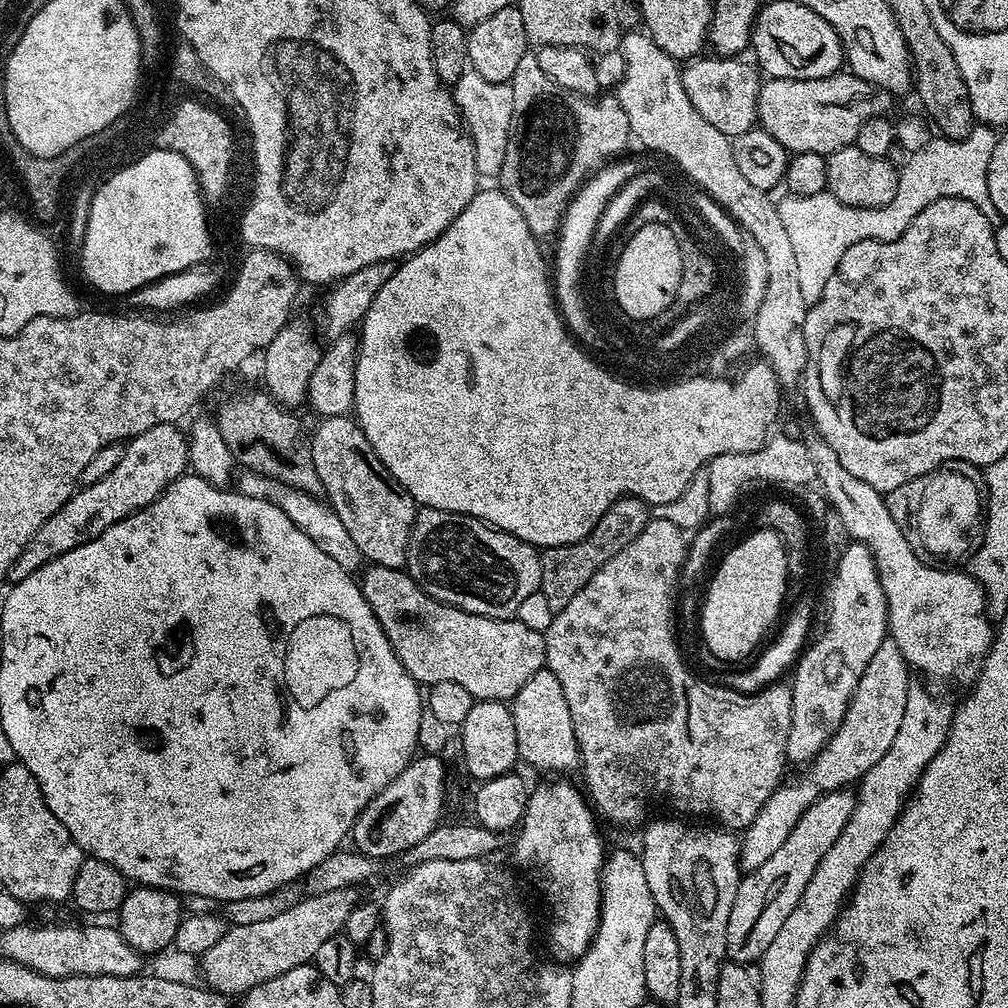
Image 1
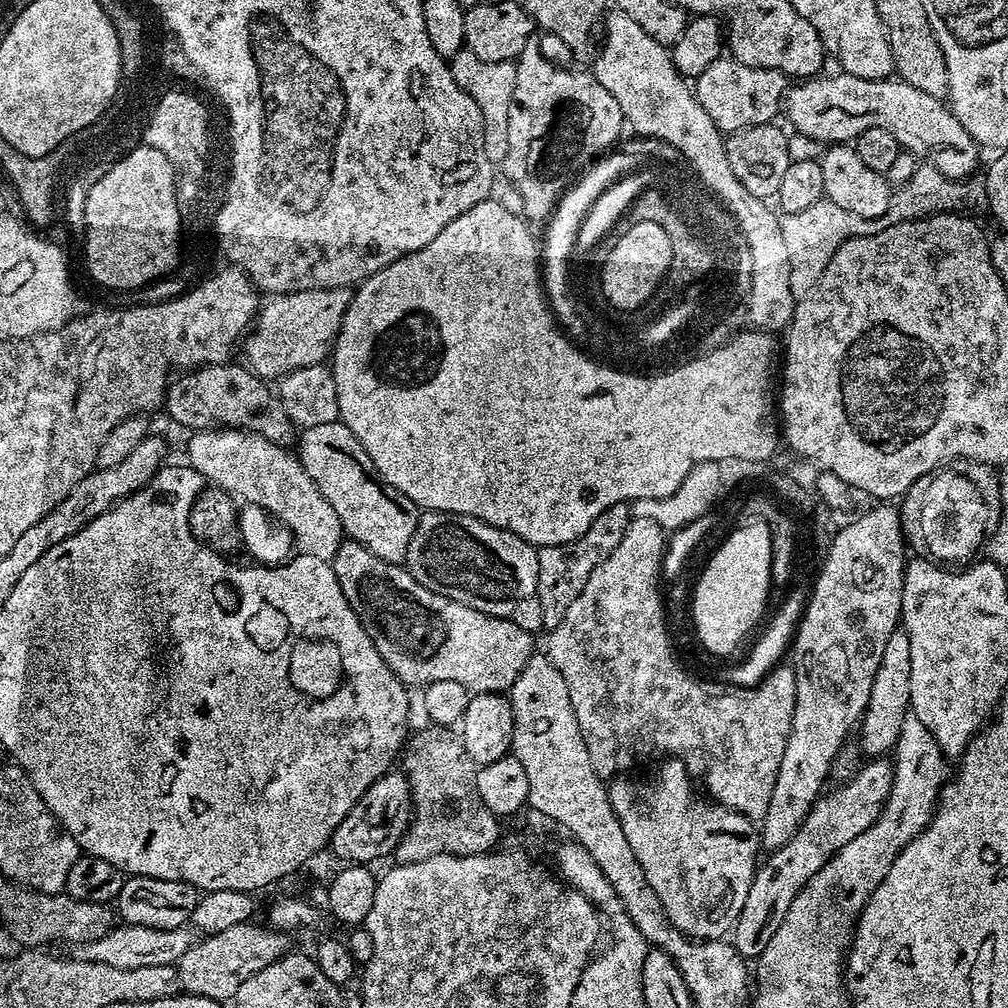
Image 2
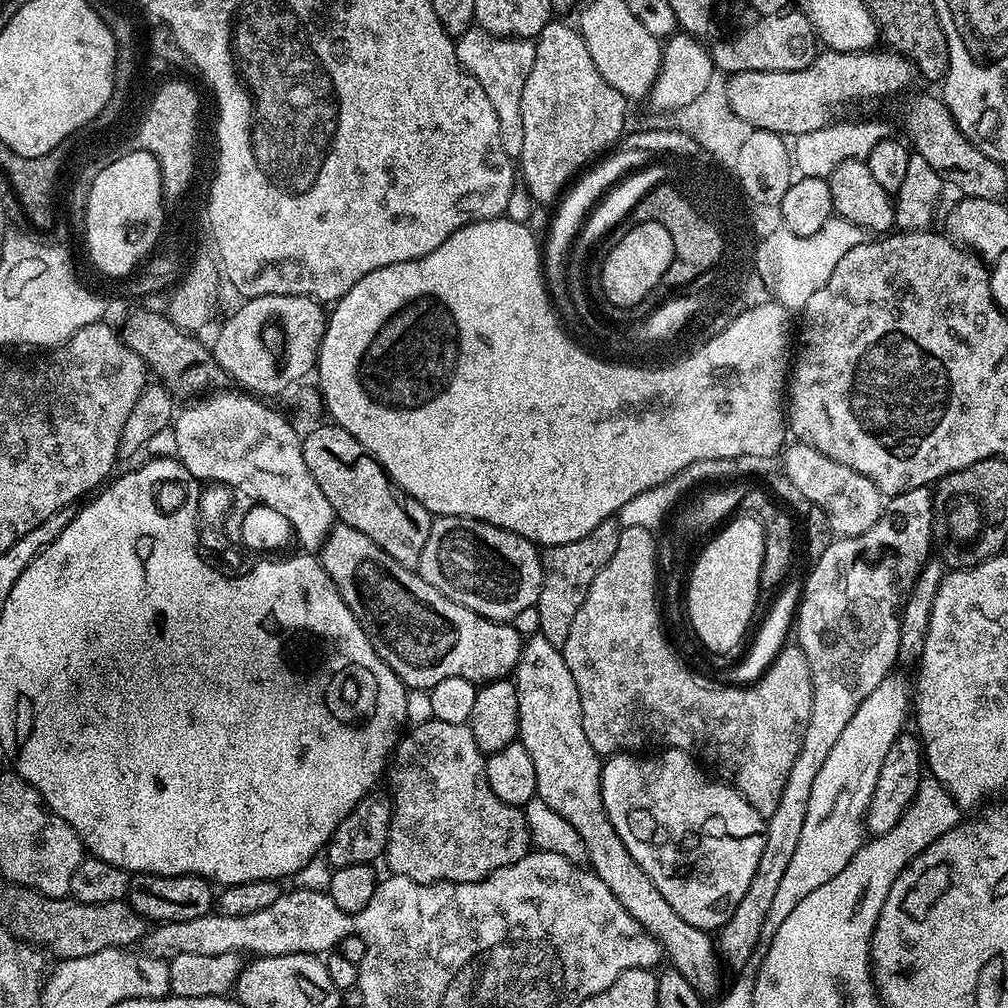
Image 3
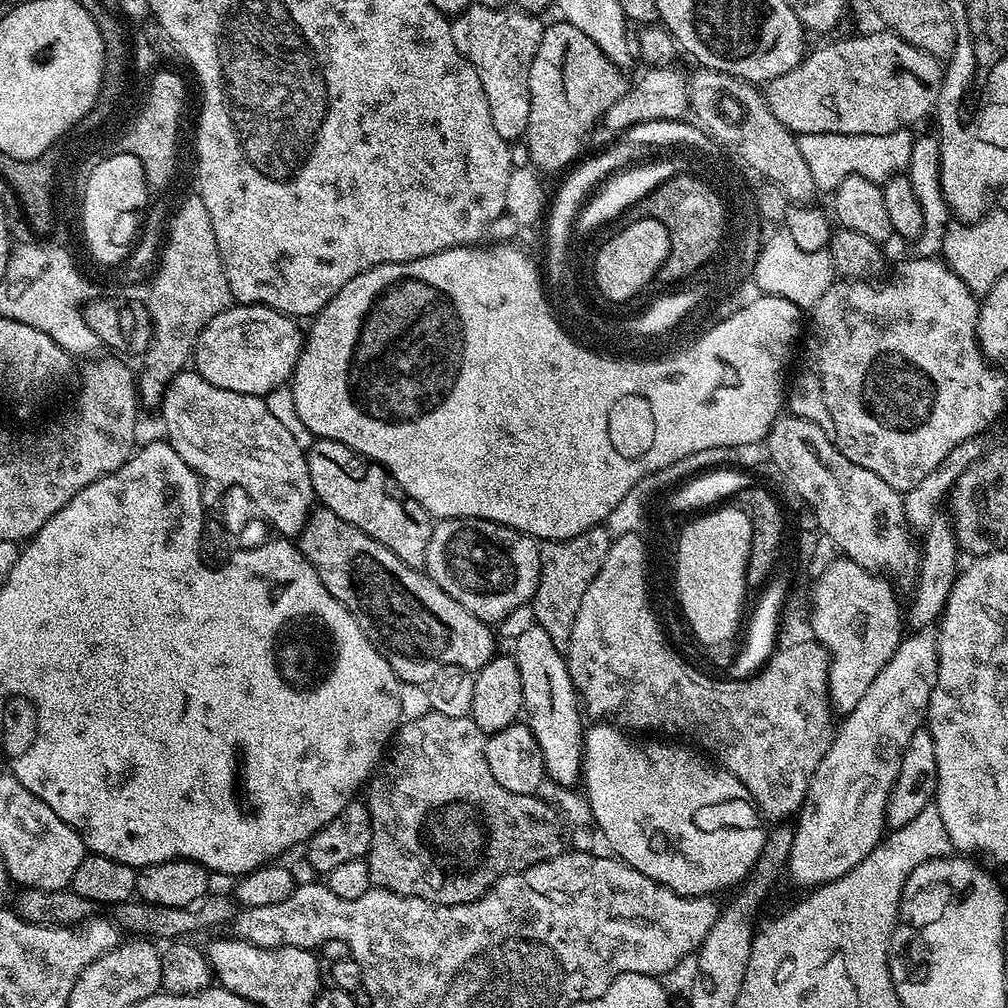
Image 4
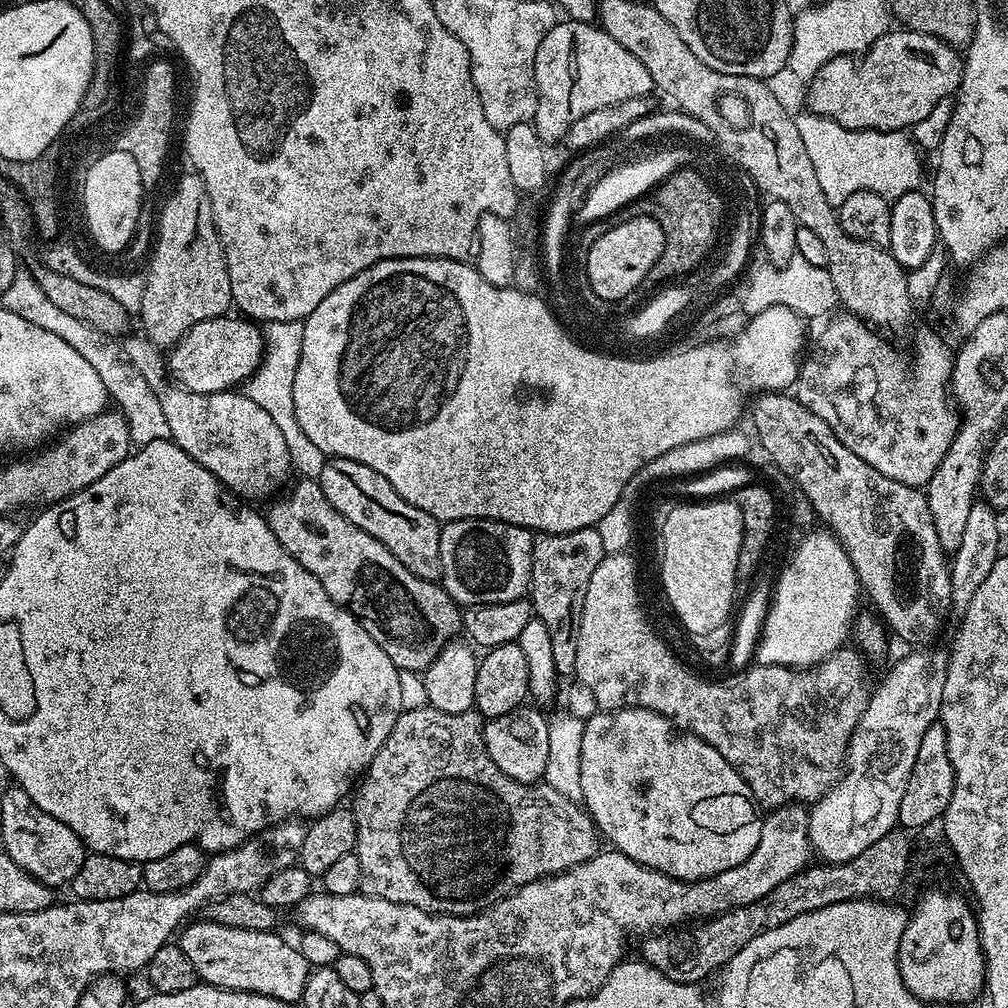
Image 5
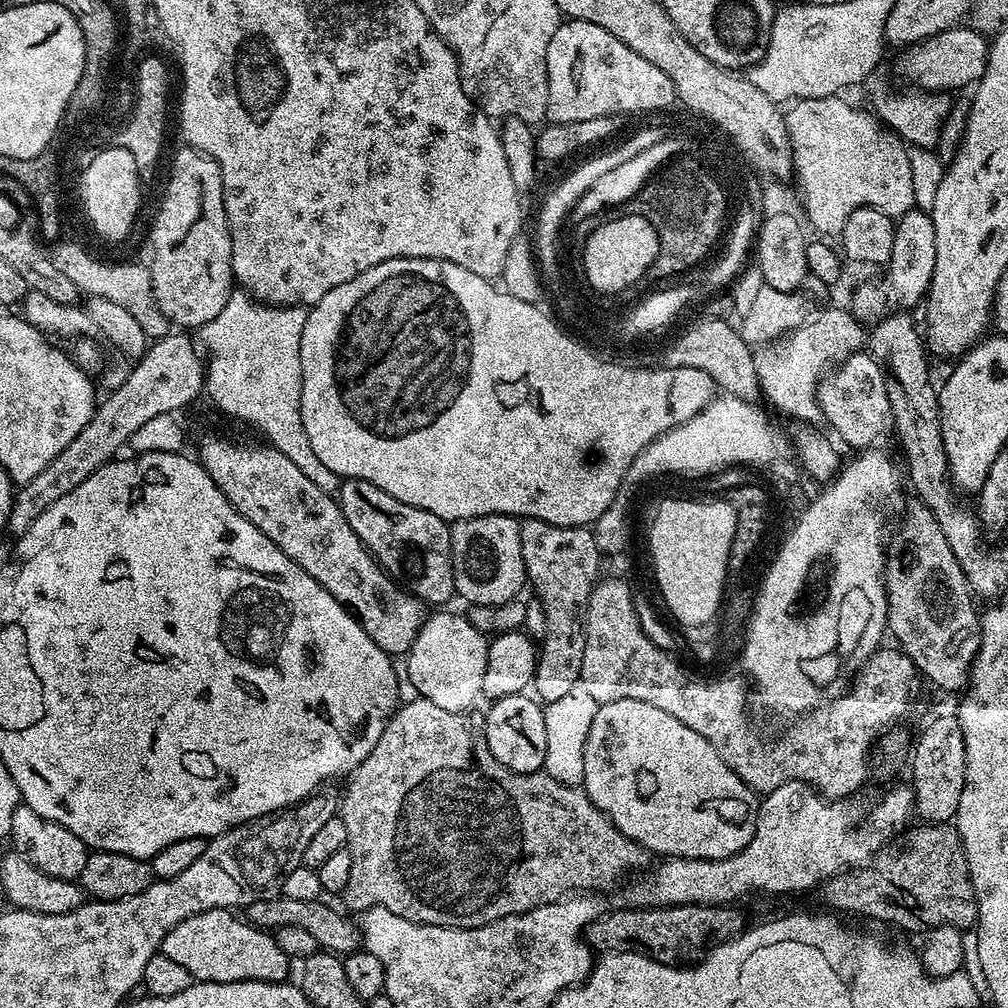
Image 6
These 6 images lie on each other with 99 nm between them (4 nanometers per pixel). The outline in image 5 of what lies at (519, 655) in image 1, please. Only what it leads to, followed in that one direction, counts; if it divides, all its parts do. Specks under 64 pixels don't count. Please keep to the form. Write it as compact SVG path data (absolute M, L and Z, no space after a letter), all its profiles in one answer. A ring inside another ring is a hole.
M300 478L297 481L296 485L293 483L283 495L269 503L273 504L266 511L266 519L270 530L274 530L274 538L278 538L286 554L294 557L307 572L318 578L318 582L322 582L322 590L330 594L335 604L351 612L362 630L366 630L366 634L370 634L370 638L374 638L374 642L386 650L386 658L390 658L396 668L423 673L438 658L440 651L461 635L461 605L437 581L423 580L418 578L418 574L406 570L406 566L402 566L402 562L398 562L398 558L394 558L394 554L390 554L390 550L378 542L378 538L366 534L366 530L358 530L358 526L338 514L338 510L330 506L330 498L322 494L319 479Z

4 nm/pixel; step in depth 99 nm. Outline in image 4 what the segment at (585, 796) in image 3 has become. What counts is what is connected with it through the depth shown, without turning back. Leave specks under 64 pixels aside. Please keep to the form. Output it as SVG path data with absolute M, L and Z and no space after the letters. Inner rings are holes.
M535 623L516 638L514 647L518 674L522 674L523 715L538 742L538 750L542 750L547 779L572 788L582 776L586 724L580 721L582 708L568 673L565 653L557 650L546 630Z

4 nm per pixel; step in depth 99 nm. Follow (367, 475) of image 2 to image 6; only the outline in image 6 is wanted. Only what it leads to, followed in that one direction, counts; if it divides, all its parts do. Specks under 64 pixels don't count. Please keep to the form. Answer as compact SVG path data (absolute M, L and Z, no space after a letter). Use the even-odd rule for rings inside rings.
M341 479L338 503L346 522L350 522L350 530L354 530L354 534L358 534L364 547L380 561L389 573L400 572L399 579L403 581L408 591L413 592L418 599L424 601L425 605L444 606L447 605L444 603L448 599L456 596L452 551L450 550L452 529L449 521L438 518L438 514L430 514L430 510L406 506L406 502L398 502L398 498L390 498L390 494L386 494L386 490L378 490L378 486L365 480Z

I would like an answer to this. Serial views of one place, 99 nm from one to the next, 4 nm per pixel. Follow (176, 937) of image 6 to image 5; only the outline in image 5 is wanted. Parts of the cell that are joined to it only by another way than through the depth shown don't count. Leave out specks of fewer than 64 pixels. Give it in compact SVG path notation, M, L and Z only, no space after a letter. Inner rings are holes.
M197 920L197 924L189 923L179 933L178 943L203 983L235 992L262 994L293 1005L303 1001L310 966L295 943L287 944L275 931L234 930L234 926Z

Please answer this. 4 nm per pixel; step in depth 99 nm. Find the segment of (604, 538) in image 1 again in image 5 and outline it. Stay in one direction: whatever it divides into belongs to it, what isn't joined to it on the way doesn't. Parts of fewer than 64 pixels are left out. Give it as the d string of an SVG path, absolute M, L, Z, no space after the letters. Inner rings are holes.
M595 526L574 530L573 532L541 532L532 537L532 578L530 581L530 601L535 619L546 626L550 633L550 647L554 653L554 666L557 677L571 677L578 662L578 630L582 618L582 602L586 602L586 586L590 586L590 577L598 570L598 562L605 556L602 546L602 534Z

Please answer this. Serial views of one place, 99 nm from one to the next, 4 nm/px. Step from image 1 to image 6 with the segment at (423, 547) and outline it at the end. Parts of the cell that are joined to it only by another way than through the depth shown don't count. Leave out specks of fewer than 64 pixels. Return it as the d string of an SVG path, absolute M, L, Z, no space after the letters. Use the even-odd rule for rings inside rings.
M475 516L455 521L451 529L456 596L468 600L469 605L498 605L517 599L526 588L520 520L514 516Z

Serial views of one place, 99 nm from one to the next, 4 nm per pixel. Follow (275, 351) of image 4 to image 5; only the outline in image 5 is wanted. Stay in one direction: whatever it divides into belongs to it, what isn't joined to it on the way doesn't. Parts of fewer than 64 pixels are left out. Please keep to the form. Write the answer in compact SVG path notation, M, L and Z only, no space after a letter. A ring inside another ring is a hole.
M225 314L198 322L198 326L191 328L178 343L172 345L166 356L166 368L171 379L181 388L198 394L227 392L243 385L256 373L260 357L264 355L261 325L232 315Z

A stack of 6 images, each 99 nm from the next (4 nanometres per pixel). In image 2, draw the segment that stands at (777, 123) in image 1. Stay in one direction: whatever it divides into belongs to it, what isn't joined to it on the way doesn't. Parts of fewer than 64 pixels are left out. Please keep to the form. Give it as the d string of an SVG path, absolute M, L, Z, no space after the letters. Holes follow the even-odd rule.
M847 74L839 75L821 75L819 78L805 79L799 83L802 85L797 88L796 93L795 90L791 93L786 104L786 116L788 112L788 120L797 128L800 136L810 138L821 146L831 146L855 142L862 134L866 134L866 130L881 128L890 130L890 134L898 138L900 147L905 153L927 162L951 180L967 181L971 177L968 175L979 166L981 145L968 133L966 126L958 122L958 118L944 100L934 98L934 94L925 94L923 90L917 90L915 86L910 86L899 78L867 80Z

